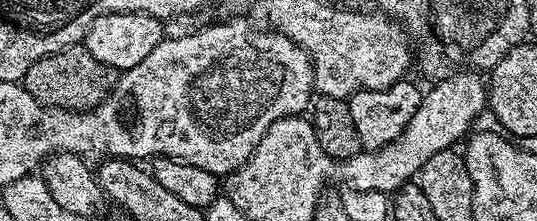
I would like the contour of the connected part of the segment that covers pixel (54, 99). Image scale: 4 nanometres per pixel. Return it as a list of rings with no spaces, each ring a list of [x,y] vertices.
[[[72,46],[33,62],[21,83],[25,90],[29,90],[29,94],[33,94],[33,98],[48,108],[72,108],[74,112],[86,112],[112,95],[117,84],[117,72],[116,69],[99,64],[86,46]]]

